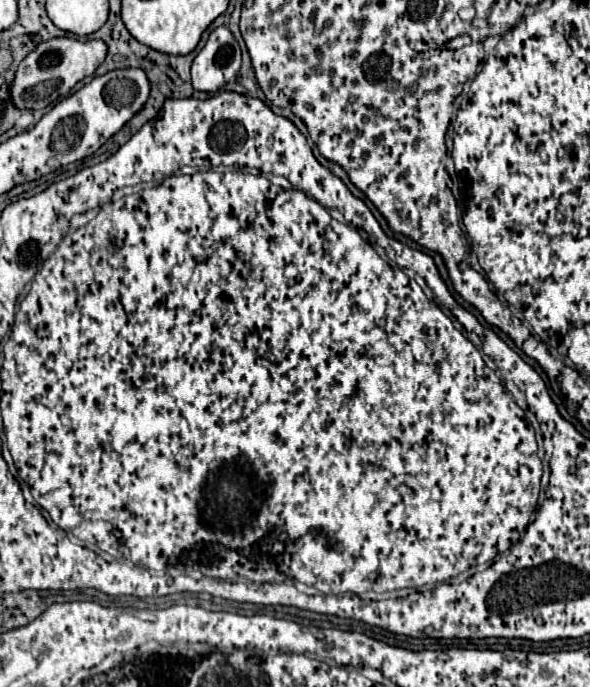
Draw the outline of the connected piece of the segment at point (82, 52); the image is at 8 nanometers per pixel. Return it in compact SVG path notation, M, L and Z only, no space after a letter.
M60 37L60 39L50 39L46 43L40 43L32 53L28 53L20 61L16 69L16 77L8 87L10 103L16 109L32 109L32 111L50 107L60 97L68 95L68 91L78 81L92 75L104 61L104 57L106 57L106 45L100 43L100 39L78 41L70 37Z

